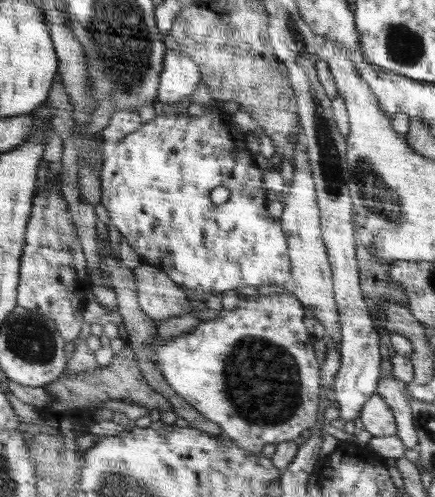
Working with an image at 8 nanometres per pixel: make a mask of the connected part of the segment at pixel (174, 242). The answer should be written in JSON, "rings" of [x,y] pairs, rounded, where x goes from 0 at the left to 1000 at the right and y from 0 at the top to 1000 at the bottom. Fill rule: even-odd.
{"rings":[[[487,213],[474,217],[474,229],[451,237],[451,233],[411,231],[411,233],[361,233],[349,241],[326,247],[317,262],[292,270],[280,282],[253,294],[251,308],[239,320],[239,334],[234,334],[234,354],[230,364],[234,370],[232,408],[253,437],[253,449],[262,451],[278,467],[294,491],[324,515],[326,525],[340,533],[354,533],[359,539],[384,549],[405,571],[411,571],[423,584],[432,586],[446,602],[460,606],[497,610],[497,592],[520,588],[520,584],[540,584],[552,575],[655,575],[667,567],[669,559],[669,525],[667,511],[660,497],[660,473],[651,465],[648,453],[634,447],[618,431],[611,431],[611,382],[602,378],[602,350],[593,338],[584,334],[579,322],[566,318],[561,342],[538,342],[543,338],[543,278],[533,282],[529,262],[515,254],[510,237],[492,225],[483,225]],[[501,374],[515,374],[529,382],[526,400],[506,412],[487,410],[483,402],[483,386]]]}

